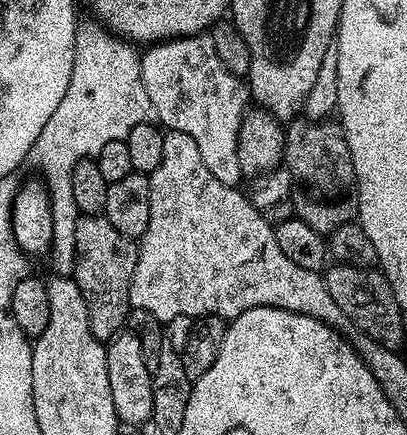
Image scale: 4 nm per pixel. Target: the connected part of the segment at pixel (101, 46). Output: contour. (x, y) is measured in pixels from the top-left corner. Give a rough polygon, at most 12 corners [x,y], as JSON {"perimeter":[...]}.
{"perimeter":[[79,28],[68,91],[32,150],[47,182],[152,117],[141,60]]}

